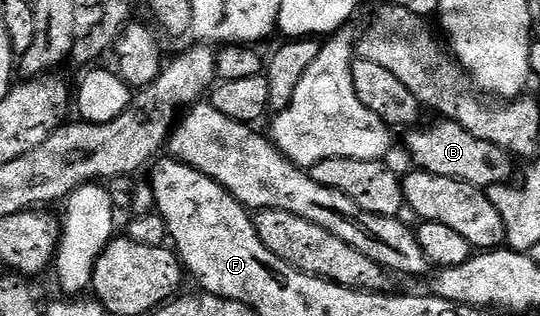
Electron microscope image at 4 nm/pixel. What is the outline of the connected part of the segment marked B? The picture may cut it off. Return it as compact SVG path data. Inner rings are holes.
M451 119L434 121L431 127L425 125L411 130L406 139L406 147L414 158L413 166L440 177L452 177L473 187L487 188L501 183L510 183L514 175L514 163L510 152L492 145L492 141L480 141L468 133L460 124Z

